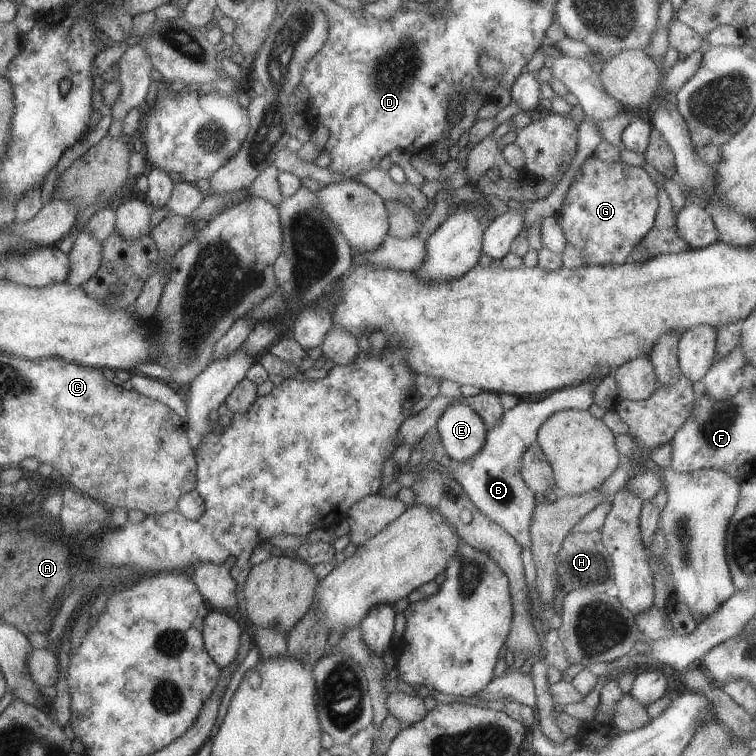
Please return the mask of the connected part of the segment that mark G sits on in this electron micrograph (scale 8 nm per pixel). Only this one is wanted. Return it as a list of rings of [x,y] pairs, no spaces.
[[[590,156],[577,170],[561,207],[560,226],[568,244],[587,256],[587,265],[621,265],[633,260],[633,251],[645,234],[656,224],[659,211],[658,188],[644,167],[602,162]]]

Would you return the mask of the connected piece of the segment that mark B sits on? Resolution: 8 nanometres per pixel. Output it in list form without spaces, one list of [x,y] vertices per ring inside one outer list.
[[[600,379],[552,391],[552,394],[538,402],[518,402],[504,411],[501,421],[489,428],[485,445],[469,461],[454,463],[454,476],[474,503],[491,521],[506,529],[522,548],[531,548],[531,522],[536,508],[534,493],[526,486],[519,473],[522,455],[532,443],[537,442],[538,429],[555,412],[563,410],[586,410],[594,403],[593,388]]]

